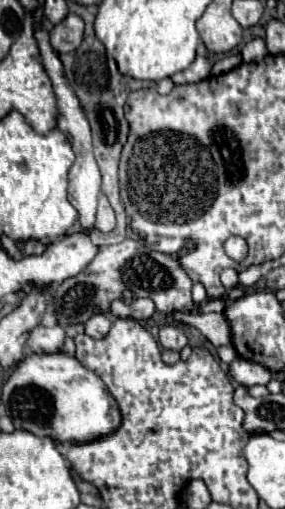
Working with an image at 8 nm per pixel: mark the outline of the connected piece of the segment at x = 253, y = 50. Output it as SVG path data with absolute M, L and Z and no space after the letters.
M255 38L251 42L247 42L241 50L241 60L243 62L259 62L267 56L267 46L265 46L265 40L261 38Z

